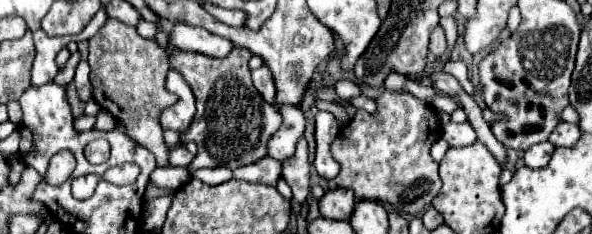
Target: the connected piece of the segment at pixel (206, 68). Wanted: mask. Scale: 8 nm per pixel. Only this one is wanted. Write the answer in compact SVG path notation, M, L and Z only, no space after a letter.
M232 49L232 53L226 59L214 59L200 53L174 53L170 57L170 67L174 71L180 71L180 75L190 85L194 97L196 97L196 115L190 123L190 127L180 133L180 141L188 143L194 141L198 145L198 155L190 163L190 171L202 169L202 167L244 167L248 163L256 163L268 155L268 139L278 131L282 119L280 113L272 103L266 103L260 93L254 89L250 81L250 61L252 53L248 49Z

